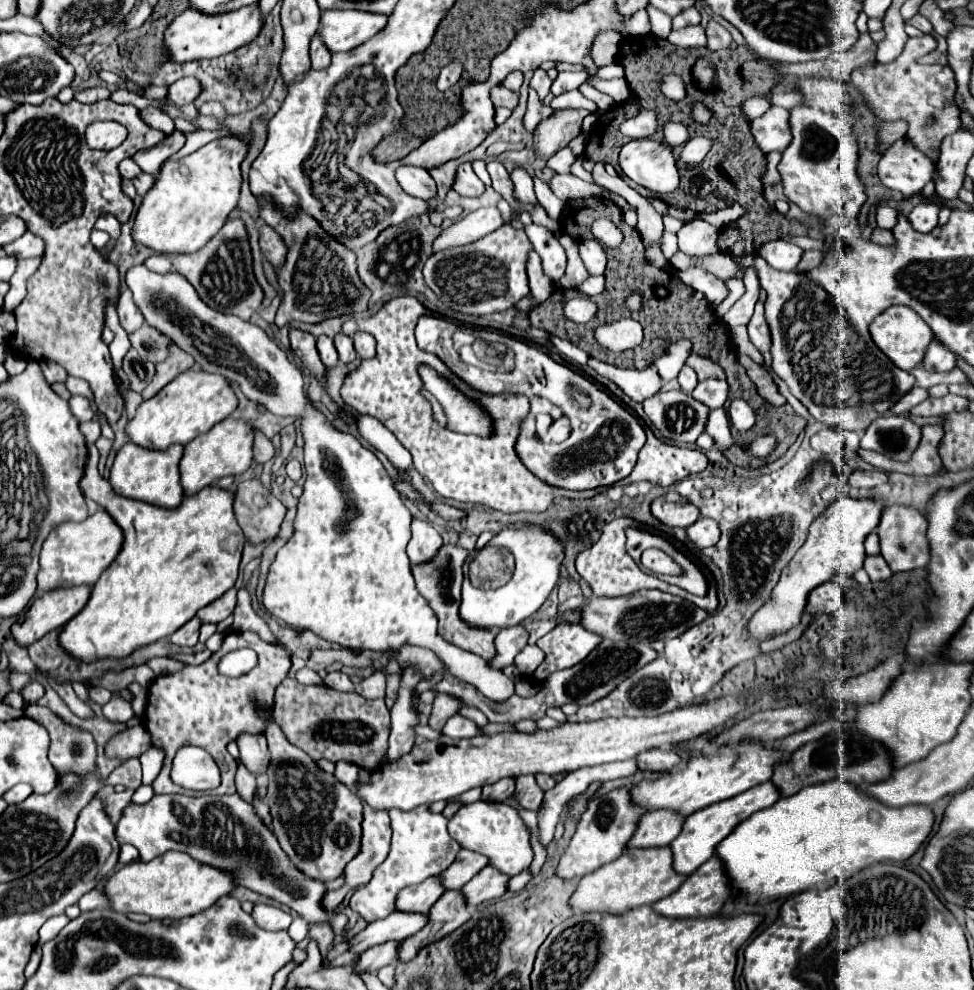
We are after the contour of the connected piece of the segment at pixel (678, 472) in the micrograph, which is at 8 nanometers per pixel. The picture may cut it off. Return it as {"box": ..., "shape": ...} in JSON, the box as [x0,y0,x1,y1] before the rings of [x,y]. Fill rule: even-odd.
{"box":[629,427,707,487],"shape":[[[649,427],[645,431],[647,443],[639,451],[639,459],[629,475],[629,483],[647,479],[661,487],[671,487],[677,481],[701,473],[707,467],[707,457],[703,451],[663,443],[651,433]]]}

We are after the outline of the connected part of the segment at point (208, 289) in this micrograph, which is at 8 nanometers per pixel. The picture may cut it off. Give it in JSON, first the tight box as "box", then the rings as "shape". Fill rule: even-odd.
{"box":[173,217,265,319],"shape":[[[239,217],[227,221],[227,225],[213,237],[211,245],[207,245],[207,249],[201,249],[201,253],[173,257],[173,267],[177,273],[187,277],[199,297],[219,313],[249,319],[263,303],[265,295],[253,273],[249,233]]]}

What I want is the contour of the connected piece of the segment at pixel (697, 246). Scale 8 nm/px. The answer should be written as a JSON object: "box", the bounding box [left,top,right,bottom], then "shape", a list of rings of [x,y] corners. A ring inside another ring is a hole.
{"box":[679,221,717,255],"shape":[[[707,221],[687,223],[679,233],[679,249],[687,255],[709,255],[717,253],[717,227]],[[703,245],[703,247],[701,247]]]}

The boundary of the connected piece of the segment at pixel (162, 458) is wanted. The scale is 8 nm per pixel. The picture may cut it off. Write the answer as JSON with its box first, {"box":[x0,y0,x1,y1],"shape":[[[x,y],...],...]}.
{"box":[109,443,183,509],"shape":[[[125,443],[111,467],[111,477],[109,483],[113,491],[121,497],[145,501],[149,505],[165,507],[165,509],[175,509],[183,501],[183,489],[179,483],[179,459],[183,455],[181,445],[173,445],[169,451],[151,451],[143,449],[135,443]]]}

